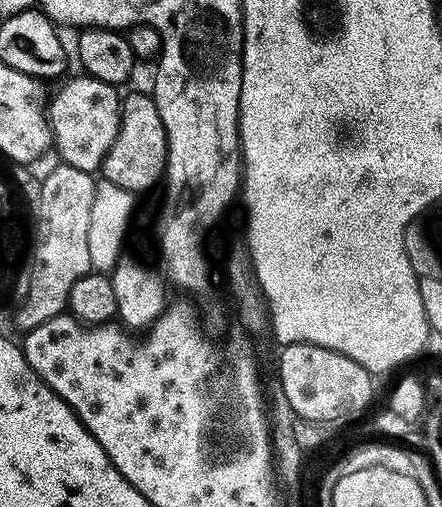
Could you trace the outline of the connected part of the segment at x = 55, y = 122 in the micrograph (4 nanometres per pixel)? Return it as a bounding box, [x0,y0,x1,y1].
[47,73,122,173]

